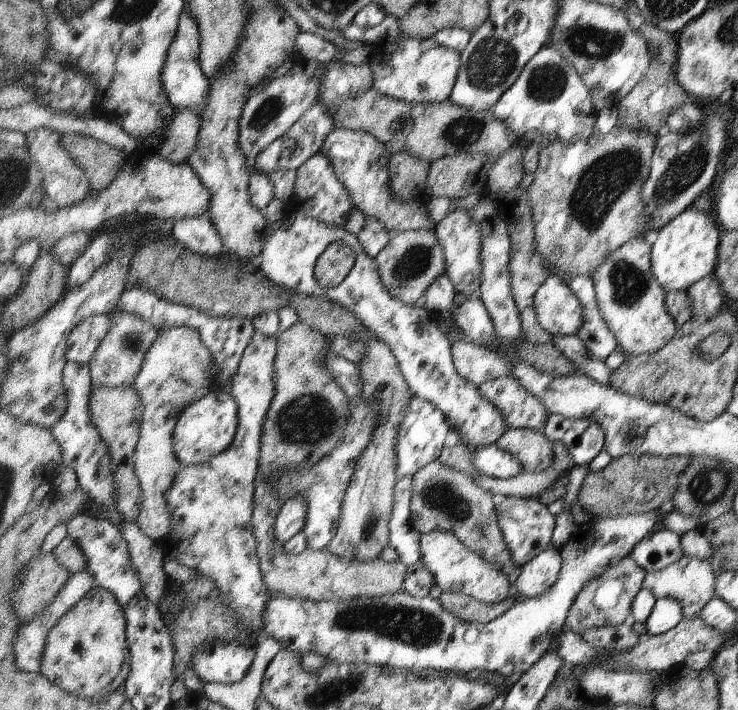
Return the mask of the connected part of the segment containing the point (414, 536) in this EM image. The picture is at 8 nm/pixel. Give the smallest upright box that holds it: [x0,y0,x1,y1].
[389,475,421,567]

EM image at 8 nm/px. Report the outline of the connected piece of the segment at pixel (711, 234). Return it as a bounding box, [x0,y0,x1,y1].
[651,209,720,292]

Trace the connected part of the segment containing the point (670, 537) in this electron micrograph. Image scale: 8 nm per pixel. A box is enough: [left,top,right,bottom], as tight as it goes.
[630,527,684,573]

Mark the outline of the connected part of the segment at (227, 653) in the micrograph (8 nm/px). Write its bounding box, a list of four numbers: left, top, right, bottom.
[193,643,254,686]

